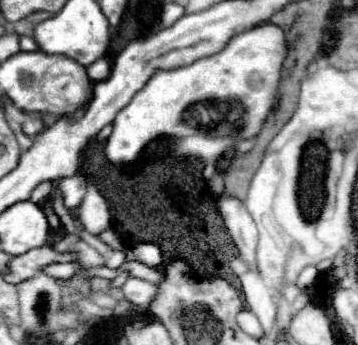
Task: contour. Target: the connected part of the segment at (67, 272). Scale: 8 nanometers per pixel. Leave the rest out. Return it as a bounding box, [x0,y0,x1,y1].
[43,264,79,278]

